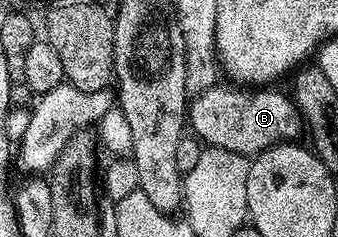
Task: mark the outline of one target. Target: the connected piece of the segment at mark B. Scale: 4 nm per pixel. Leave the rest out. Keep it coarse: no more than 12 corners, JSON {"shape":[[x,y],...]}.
{"shape":[[218,84],[187,106],[206,147],[256,156],[300,139],[277,88]]}

